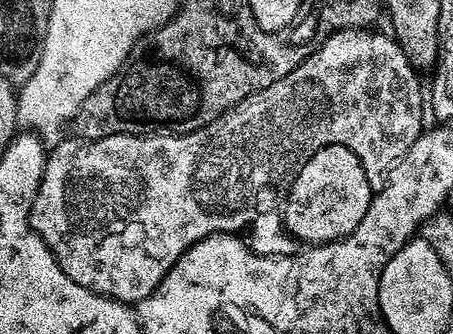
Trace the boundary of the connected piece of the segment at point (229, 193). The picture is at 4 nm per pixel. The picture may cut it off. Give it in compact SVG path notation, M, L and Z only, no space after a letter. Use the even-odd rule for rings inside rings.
M342 29L339 33L334 33L314 50L314 54L307 61L300 63L288 75L284 75L284 79L272 83L272 87L264 91L254 93L249 101L235 105L233 109L229 109L227 113L220 115L203 129L181 135L175 135L169 131L149 135L121 133L108 135L104 139L95 141L60 142L55 149L49 150L46 170L38 183L38 194L35 195L30 208L31 227L36 231L36 235L40 235L40 239L44 239L48 252L58 260L68 279L80 283L80 287L90 289L92 293L109 297L111 301L137 303L143 301L148 295L152 295L154 288L162 282L164 275L168 275L168 271L178 262L180 255L184 255L184 251L191 249L196 242L203 241L205 237L210 237L213 233L237 234L249 227L256 218L257 208L275 198L277 192L282 193L285 187L291 186L301 168L326 145L343 145L350 148L363 165L368 180L372 183L381 182L389 174L390 168L408 152L412 143L416 143L416 139L424 132L424 124L422 125L424 85L418 82L419 74L410 66L410 61L393 36L386 34L385 37L382 33L370 32L374 31Z

